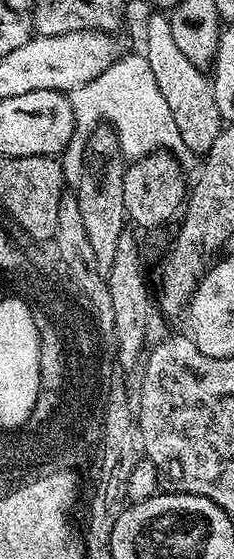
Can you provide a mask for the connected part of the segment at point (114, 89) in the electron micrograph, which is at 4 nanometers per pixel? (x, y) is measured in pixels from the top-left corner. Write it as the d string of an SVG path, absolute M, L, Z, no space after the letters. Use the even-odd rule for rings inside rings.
M142 54L120 55L107 70L97 74L97 78L74 88L69 99L75 115L75 133L61 156L63 179L68 185L78 185L79 177L83 175L87 139L102 124L113 129L120 152L131 160L164 150L172 154L184 151L181 134L177 134L177 125L173 123L173 114L169 114L169 105L165 103L161 90L157 90L153 70L149 70L149 62Z

